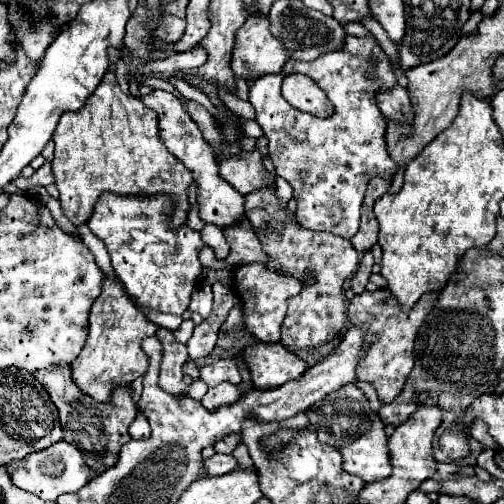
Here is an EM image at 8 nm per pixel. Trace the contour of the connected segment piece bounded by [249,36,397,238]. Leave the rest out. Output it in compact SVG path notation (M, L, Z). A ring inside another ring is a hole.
M347 36L343 48L323 54L313 62L299 62L299 60L289 58L283 72L261 76L249 88L249 102L253 104L253 108L257 112L257 122L269 140L269 156L273 160L275 174L285 178L291 184L293 198L297 200L295 218L299 220L299 224L303 228L323 230L323 232L331 232L335 236L351 238L359 230L359 212L361 212L361 204L363 204L363 196L365 196L365 188L367 188L369 180L375 176L393 180L393 176L397 172L397 164L391 160L391 156L385 148L383 136L385 136L387 124L375 104L375 94L381 90L389 90L395 84L397 84L397 80L391 70L389 56L381 50L379 42L373 36L363 36L363 38ZM367 56L375 56L375 60L379 60L379 76L373 76L371 80L367 80L367 76L363 76L363 72L367 72ZM293 72L313 78L319 84L319 88L327 94L327 98L335 106L335 114L329 120L315 118L307 112L297 112L281 96L281 82L287 74L293 74Z

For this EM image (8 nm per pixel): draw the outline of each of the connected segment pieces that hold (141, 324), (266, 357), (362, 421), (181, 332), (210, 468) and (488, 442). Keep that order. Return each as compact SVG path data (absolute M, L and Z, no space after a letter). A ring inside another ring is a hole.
M105 278L103 292L91 308L89 322L91 336L87 338L87 344L81 350L81 354L69 364L71 378L77 384L77 388L93 400L109 402L115 388L129 386L137 376L143 376L147 372L149 364L145 352L141 350L141 340L145 336L153 336L159 330L159 326L147 320L143 312L135 308L135 304L123 290L123 284L113 278ZM107 318L111 318L111 324L107 322Z
M257 342L243 350L243 358L249 366L251 380L259 390L279 388L289 380L299 380L307 370L307 362L281 344Z
M347 384L327 394L321 402L315 402L307 410L307 416L311 426L317 430L317 438L321 442L327 442L329 446L335 446L335 442L339 442L345 472L359 476L365 484L383 480L391 474L385 426L381 418L369 408L365 394L355 384Z
M191 319L183 320L180 328L173 332L176 340L180 343L186 344L193 333L194 327L195 324Z
M215 454L213 458L205 460L205 472L207 476L223 476L237 468L237 460L227 454Z
M475 420L471 427L471 435L485 447L489 447L494 451L498 451L499 445L488 434L487 425L481 420Z

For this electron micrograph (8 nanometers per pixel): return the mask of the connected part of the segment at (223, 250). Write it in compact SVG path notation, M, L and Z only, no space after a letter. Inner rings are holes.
M205 224L205 228L201 230L201 238L203 238L205 246L213 248L217 260L225 260L225 258L229 256L229 244L227 244L227 240L223 238L222 228L214 224Z

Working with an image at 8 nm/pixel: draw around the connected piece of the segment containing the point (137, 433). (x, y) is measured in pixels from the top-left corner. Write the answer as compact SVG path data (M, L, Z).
M137 416L133 424L129 426L129 434L133 438L147 438L149 436L149 426L145 426L145 416Z

